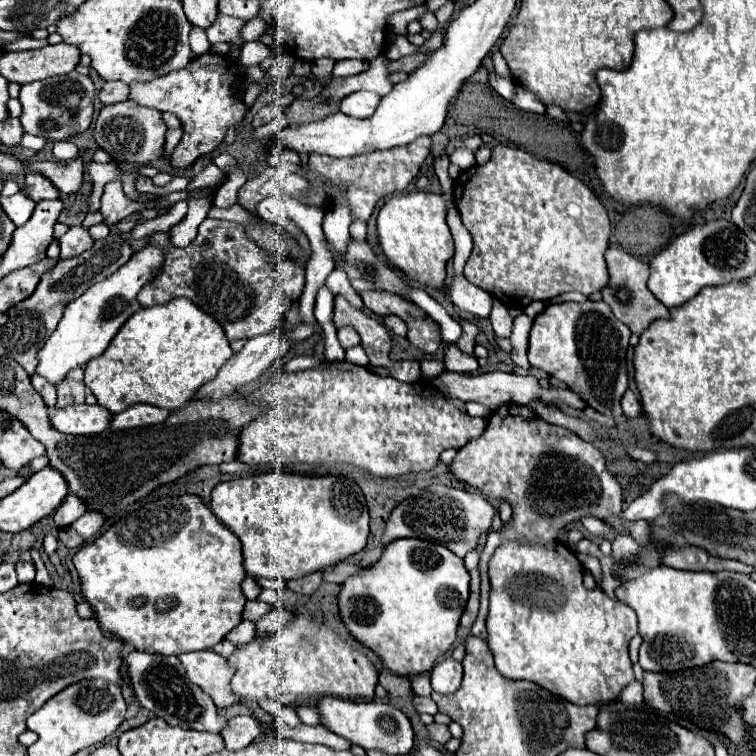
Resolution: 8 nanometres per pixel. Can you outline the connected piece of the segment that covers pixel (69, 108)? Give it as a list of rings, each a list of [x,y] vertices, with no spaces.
[[[72,70],[70,74],[46,78],[40,82],[24,84],[18,96],[22,104],[20,124],[26,134],[42,136],[48,140],[68,140],[70,136],[82,134],[92,124],[94,116],[94,84],[88,76]]]

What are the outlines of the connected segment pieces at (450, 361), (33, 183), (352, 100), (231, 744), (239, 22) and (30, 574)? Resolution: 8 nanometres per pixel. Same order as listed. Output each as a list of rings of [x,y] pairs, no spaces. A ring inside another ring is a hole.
[[[448,344],[444,350],[444,364],[446,370],[452,372],[462,372],[462,374],[476,374],[478,372],[478,360],[470,354],[464,354],[462,350],[458,350],[456,344]]]
[[[26,174],[26,190],[24,190],[34,202],[40,200],[56,200],[60,198],[60,190],[42,174]]]
[[[354,92],[340,102],[340,112],[354,118],[368,118],[374,114],[378,102],[380,96],[376,96],[374,92]]]
[[[236,716],[230,718],[226,728],[222,730],[222,738],[228,750],[240,750],[248,746],[252,740],[260,736],[260,724],[252,716]]]
[[[220,14],[216,18],[216,22],[206,30],[206,36],[208,36],[210,44],[234,40],[236,46],[242,46],[244,44],[244,38],[242,38],[244,24],[246,24],[246,20],[242,20],[242,18],[232,18],[232,16]]]
[[[16,560],[16,574],[18,574],[18,582],[20,582],[20,584],[30,584],[30,582],[34,582],[36,568],[34,568],[32,562]]]

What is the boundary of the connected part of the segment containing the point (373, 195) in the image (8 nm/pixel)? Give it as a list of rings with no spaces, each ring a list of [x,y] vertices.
[[[420,136],[406,146],[370,152],[366,154],[366,158],[364,156],[362,158],[330,158],[322,154],[312,154],[308,164],[312,166],[312,170],[324,174],[330,180],[346,182],[348,198],[352,206],[352,218],[368,220],[380,198],[392,192],[402,192],[412,182],[412,178],[418,174],[420,164],[426,160],[428,154],[430,154],[430,136]]]

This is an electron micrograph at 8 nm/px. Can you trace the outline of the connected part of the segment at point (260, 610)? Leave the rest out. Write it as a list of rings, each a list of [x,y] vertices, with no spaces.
[[[252,600],[252,602],[246,602],[246,606],[244,606],[244,614],[242,614],[242,618],[244,620],[252,620],[252,622],[258,622],[266,612],[270,610],[270,606],[268,604],[264,604],[264,602],[258,602],[258,600]]]

